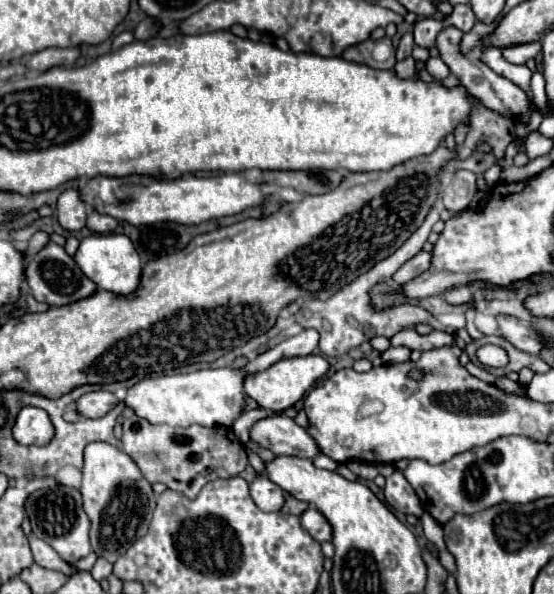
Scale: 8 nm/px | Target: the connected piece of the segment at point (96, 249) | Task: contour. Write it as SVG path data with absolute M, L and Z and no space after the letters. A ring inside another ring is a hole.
M107 233L107 235L89 235L81 241L77 255L75 255L77 265L81 271L99 287L105 291L111 291L115 295L129 295L139 287L141 281L141 271L143 263L139 253L135 251L131 239L127 235L119 233Z

